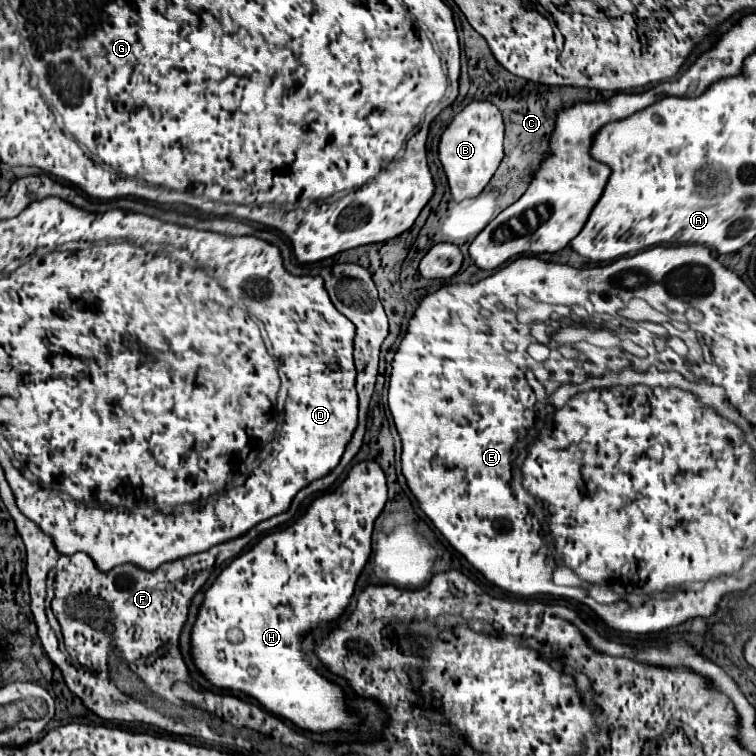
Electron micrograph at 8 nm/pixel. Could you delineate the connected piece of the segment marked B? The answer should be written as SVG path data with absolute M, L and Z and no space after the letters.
M474 100L452 118L452 122L440 136L438 158L448 178L454 202L474 198L484 190L484 186L490 182L490 178L494 176L496 168L504 158L502 140L504 140L502 112L488 100Z

